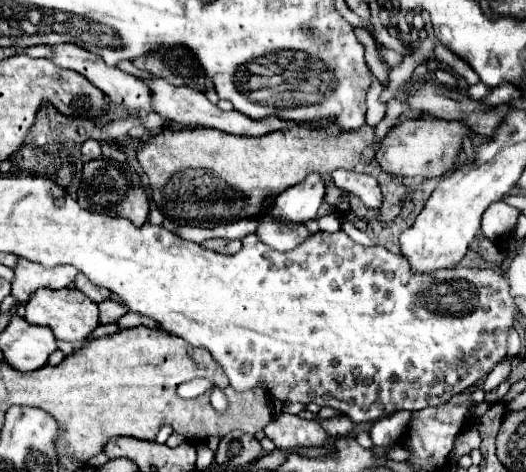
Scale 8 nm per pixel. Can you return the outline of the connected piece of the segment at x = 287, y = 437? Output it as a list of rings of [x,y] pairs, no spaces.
[[[290,413],[274,416],[263,431],[280,449],[322,447],[328,441],[328,435],[318,421],[308,421]]]

